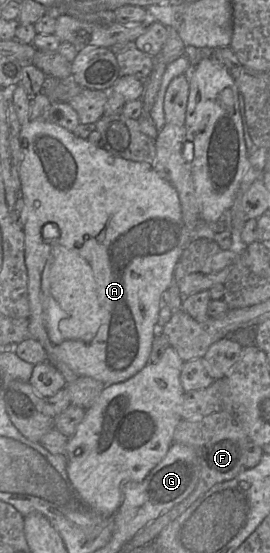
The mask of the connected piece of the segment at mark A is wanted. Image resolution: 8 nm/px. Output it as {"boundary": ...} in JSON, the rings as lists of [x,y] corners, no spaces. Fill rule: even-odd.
{"boundary":[[[30,120],[21,126],[19,140],[22,146],[22,160],[19,166],[21,196],[25,203],[24,245],[25,265],[28,276],[29,299],[29,338],[35,338],[44,348],[49,361],[61,361],[79,377],[88,376],[101,381],[105,386],[124,382],[138,373],[149,363],[152,342],[158,333],[159,311],[164,304],[164,293],[174,281],[174,270],[182,252],[189,243],[199,238],[213,239],[215,233],[230,230],[232,227],[230,210],[224,217],[209,223],[200,220],[191,230],[182,217],[181,203],[176,189],[153,166],[146,162],[126,160],[112,155],[105,149],[95,146],[87,139],[47,120]]]}

